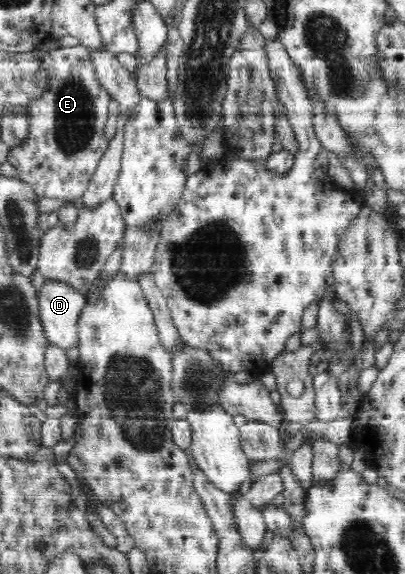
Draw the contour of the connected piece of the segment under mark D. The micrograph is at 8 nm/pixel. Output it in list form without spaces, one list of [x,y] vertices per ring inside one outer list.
[[[45,279],[37,297],[45,338],[65,351],[77,347],[77,323],[86,296],[65,282]]]

